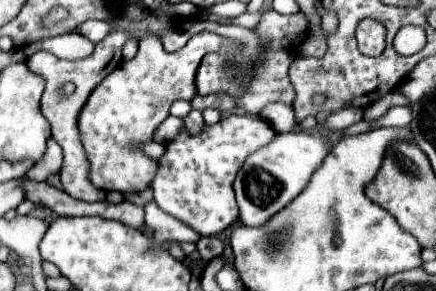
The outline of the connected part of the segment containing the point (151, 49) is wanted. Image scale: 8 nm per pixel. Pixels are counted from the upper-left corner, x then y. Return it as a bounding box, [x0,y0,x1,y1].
[78,31,218,191]

